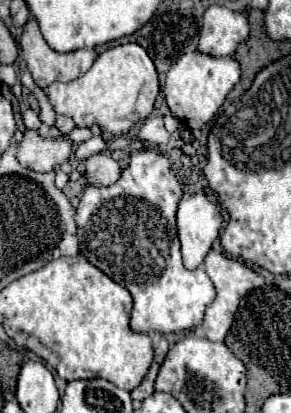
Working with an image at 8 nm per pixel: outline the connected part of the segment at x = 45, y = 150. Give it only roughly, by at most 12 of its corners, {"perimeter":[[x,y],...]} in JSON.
{"perimeter":[[26,131],[18,163],[38,173],[54,171],[72,155],[68,137],[42,139]]}

